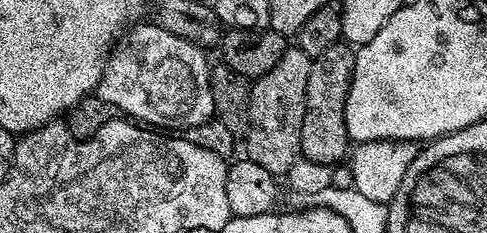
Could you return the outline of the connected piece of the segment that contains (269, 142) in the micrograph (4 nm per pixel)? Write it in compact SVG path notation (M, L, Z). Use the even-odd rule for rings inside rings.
M288 46L281 61L277 61L269 73L251 83L245 155L261 165L261 169L269 169L269 173L276 177L286 176L301 155L301 125L305 117L305 89L311 60L312 56L305 54L301 48Z

